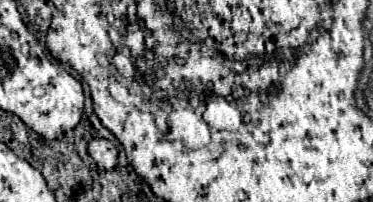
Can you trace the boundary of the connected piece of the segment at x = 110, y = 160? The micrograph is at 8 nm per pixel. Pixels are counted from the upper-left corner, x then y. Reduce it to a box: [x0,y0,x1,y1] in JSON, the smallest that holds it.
[88,138,118,170]

